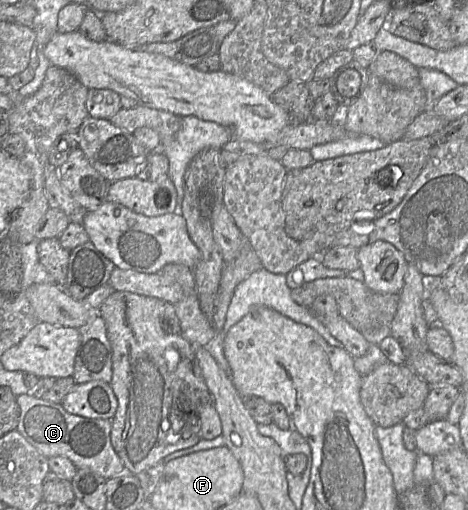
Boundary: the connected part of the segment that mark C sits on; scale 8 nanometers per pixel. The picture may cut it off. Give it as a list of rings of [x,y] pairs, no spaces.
[[[30,393],[16,396],[16,401],[20,409],[17,431],[46,458],[66,457],[77,469],[88,468],[106,480],[125,471],[124,464],[111,443],[111,420],[71,414],[64,409],[61,403],[36,398]]]

